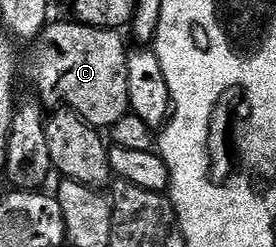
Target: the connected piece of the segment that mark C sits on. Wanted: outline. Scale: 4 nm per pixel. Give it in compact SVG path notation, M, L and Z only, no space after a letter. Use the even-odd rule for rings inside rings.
M75 20L60 21L45 25L44 30L36 38L32 49L32 77L36 80L39 100L45 106L64 106L77 113L89 125L104 131L118 119L122 119L130 110L128 92L126 91L126 63L128 62L129 46L124 46L121 34L114 29L95 29L82 25Z

